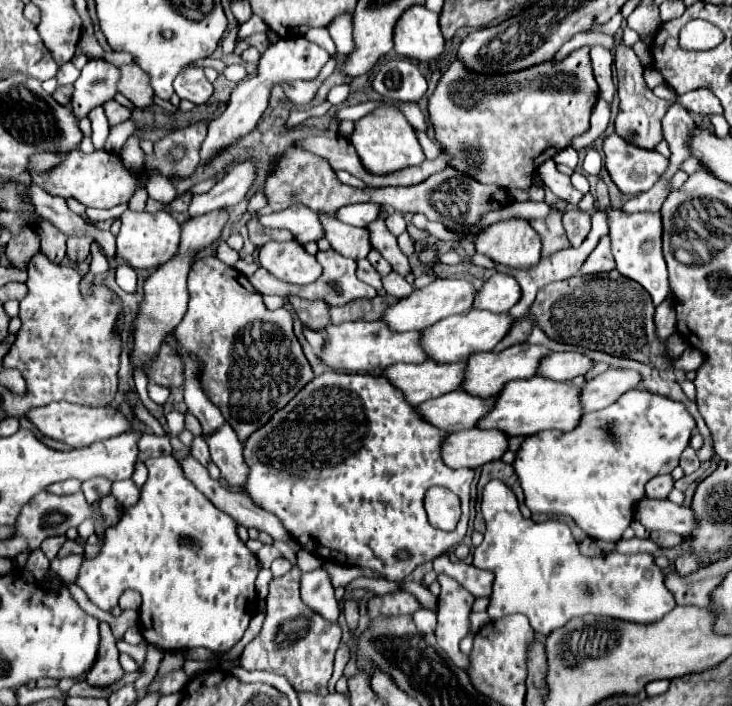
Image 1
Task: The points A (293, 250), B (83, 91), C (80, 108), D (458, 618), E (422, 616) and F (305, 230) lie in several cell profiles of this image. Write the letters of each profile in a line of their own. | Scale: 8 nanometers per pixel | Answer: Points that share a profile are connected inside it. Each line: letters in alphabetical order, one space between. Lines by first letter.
A
B C
D
E
F

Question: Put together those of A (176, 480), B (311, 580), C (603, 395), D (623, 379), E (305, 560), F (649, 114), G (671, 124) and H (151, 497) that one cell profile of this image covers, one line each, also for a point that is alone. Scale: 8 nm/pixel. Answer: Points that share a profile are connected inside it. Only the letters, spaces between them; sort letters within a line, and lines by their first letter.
A H
B
C D
E
F
G

